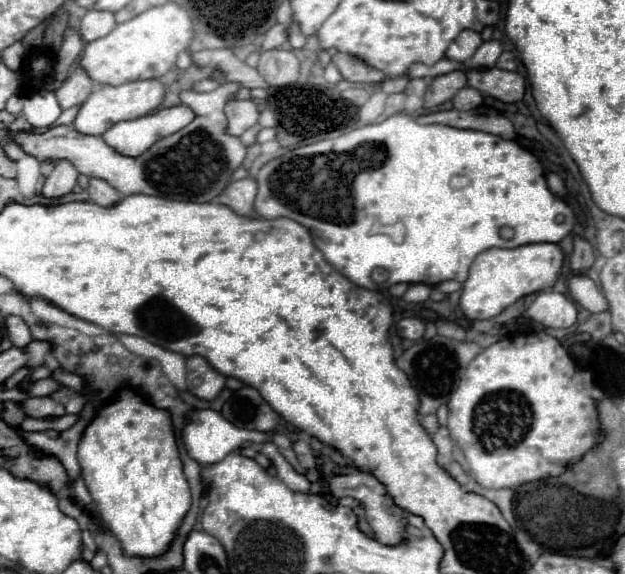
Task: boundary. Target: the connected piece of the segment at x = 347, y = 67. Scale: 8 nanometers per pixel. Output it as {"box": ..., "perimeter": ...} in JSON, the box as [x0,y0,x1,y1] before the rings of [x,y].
{"box":[333,53,387,85],"perimeter":[[[335,53],[333,63],[339,67],[343,79],[353,81],[353,83],[369,83],[369,85],[381,85],[381,81],[387,77],[385,73],[369,67],[361,59],[345,53]]]}

